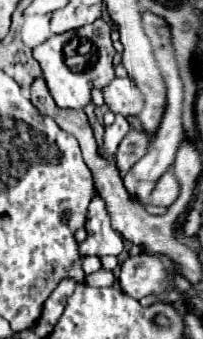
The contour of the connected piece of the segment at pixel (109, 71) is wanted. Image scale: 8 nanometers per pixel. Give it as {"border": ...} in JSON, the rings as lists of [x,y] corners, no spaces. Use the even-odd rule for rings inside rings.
{"border":[[[104,19],[84,25],[62,35],[52,35],[46,43],[34,49],[34,57],[42,67],[42,75],[48,83],[48,89],[62,109],[84,109],[92,103],[92,89],[104,89],[114,81],[114,55],[116,49],[110,39],[112,25]]]}

